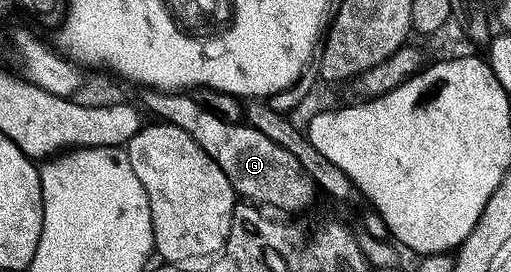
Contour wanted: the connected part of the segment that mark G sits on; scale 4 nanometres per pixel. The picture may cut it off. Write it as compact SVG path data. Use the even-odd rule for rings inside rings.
M147 88L139 92L144 101L143 109L157 114L155 117L159 121L170 122L189 134L216 161L218 168L226 172L237 195L243 196L247 201L276 212L284 212L280 210L304 210L318 195L316 183L304 171L302 164L298 164L298 160L294 160L294 156L286 152L286 148L274 144L270 136L262 136L262 132L258 132L253 126L243 121L227 123L220 120L188 92L168 93L166 90Z

